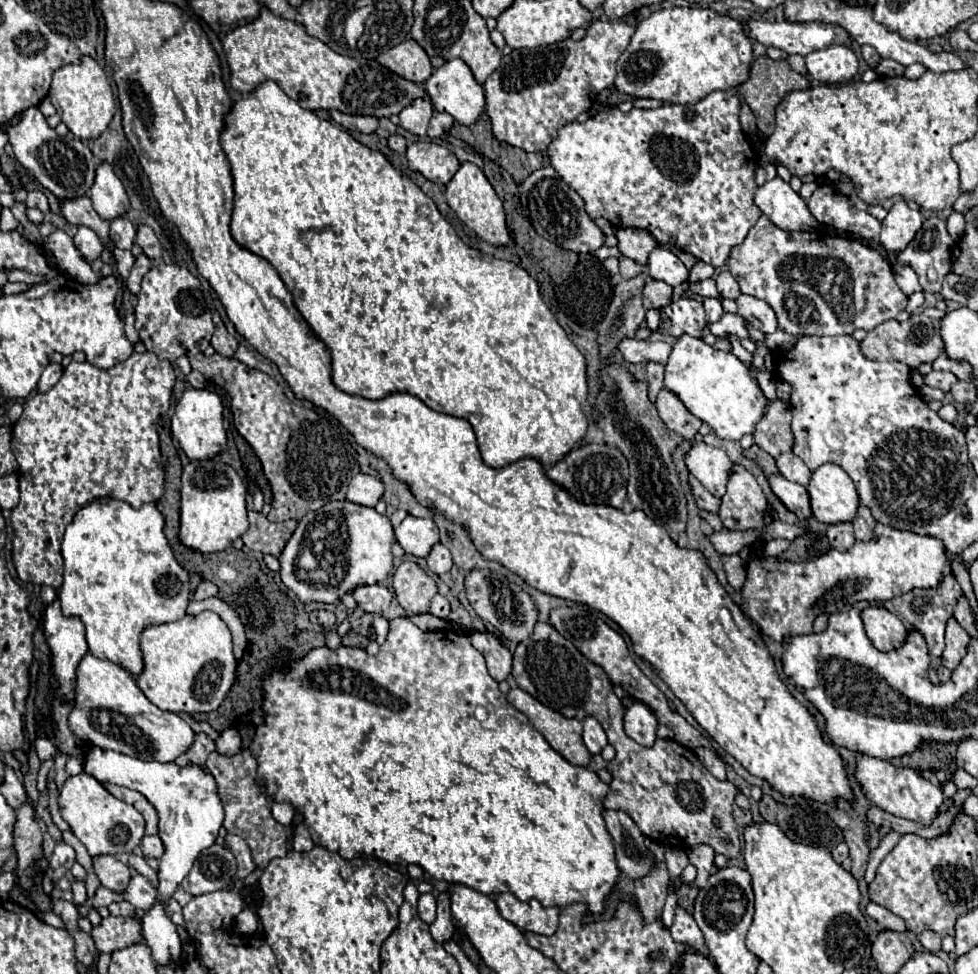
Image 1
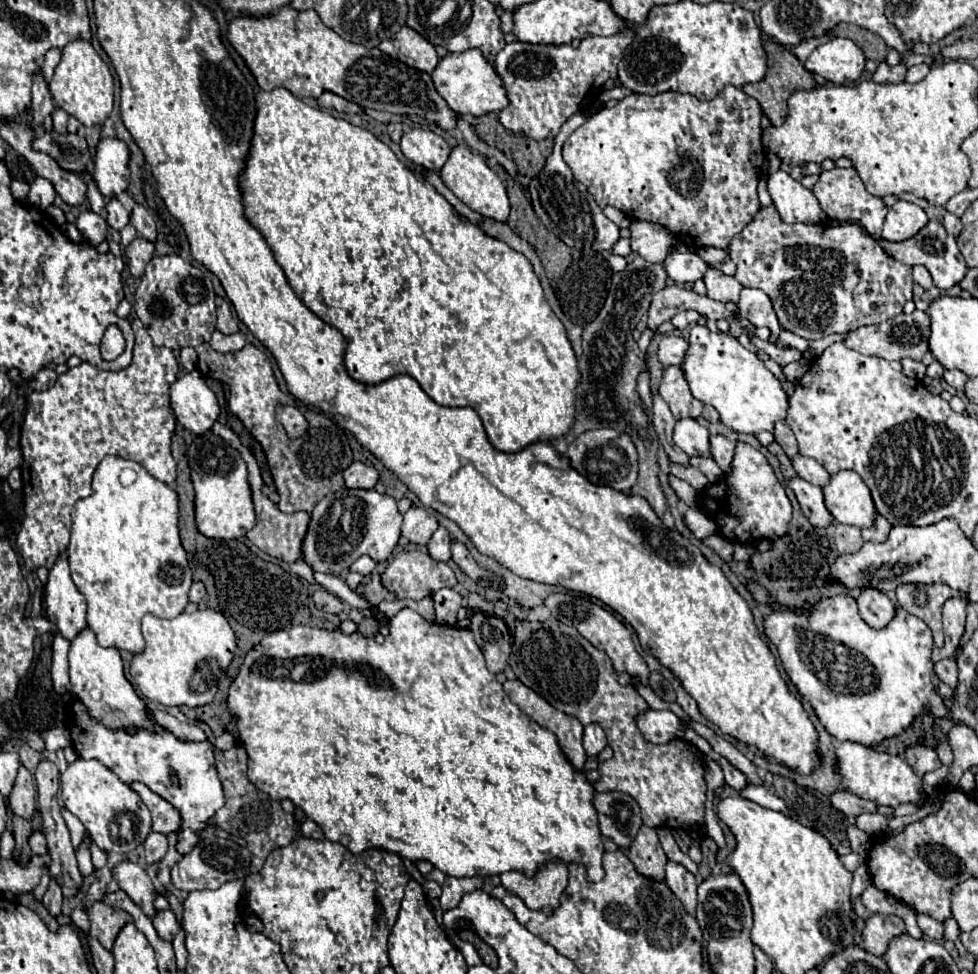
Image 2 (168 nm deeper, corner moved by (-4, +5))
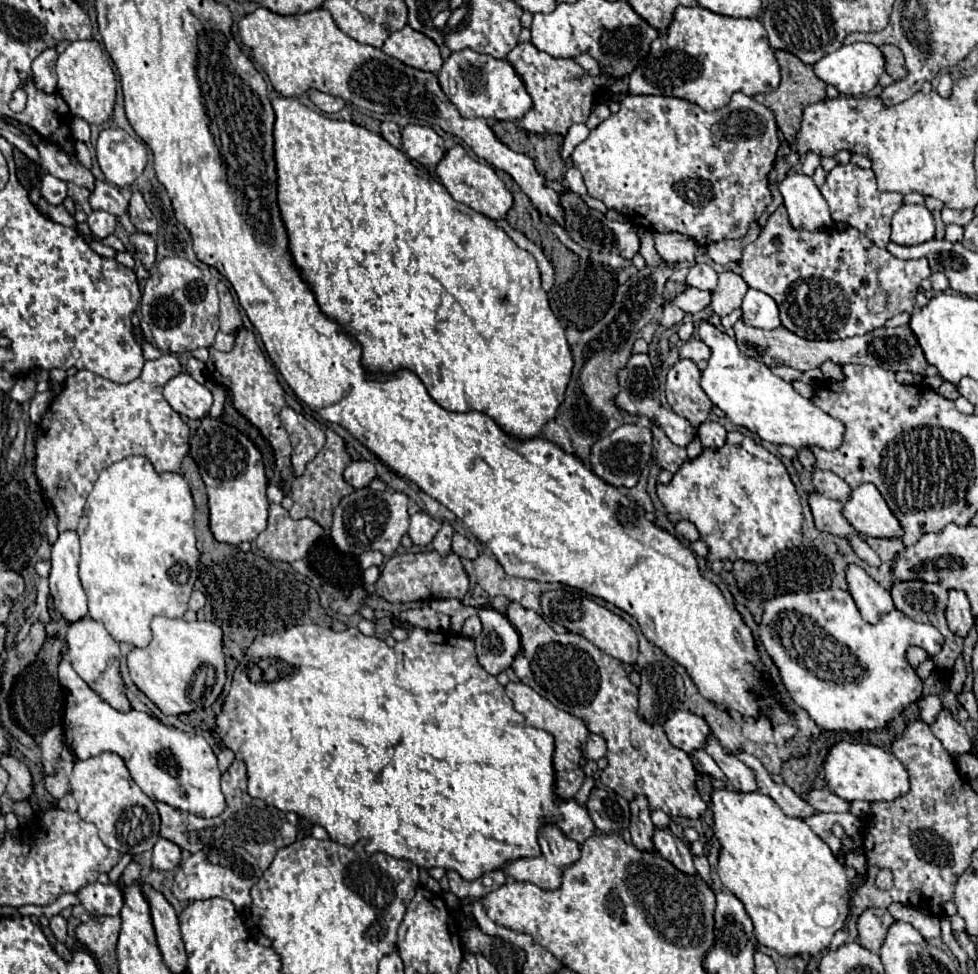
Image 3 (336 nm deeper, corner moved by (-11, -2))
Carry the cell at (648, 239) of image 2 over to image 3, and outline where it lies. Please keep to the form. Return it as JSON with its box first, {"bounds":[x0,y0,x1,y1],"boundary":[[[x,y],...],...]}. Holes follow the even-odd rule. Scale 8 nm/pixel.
{"bounds":[654,232,704,266],"boundary":[[[654,232],[654,244],[656,244],[656,250],[660,254],[660,258],[668,264],[668,266],[674,266],[678,262],[684,262],[684,260],[694,260],[696,256],[704,254],[704,248],[698,246],[692,238],[684,236],[684,234],[660,234],[660,232]]]}

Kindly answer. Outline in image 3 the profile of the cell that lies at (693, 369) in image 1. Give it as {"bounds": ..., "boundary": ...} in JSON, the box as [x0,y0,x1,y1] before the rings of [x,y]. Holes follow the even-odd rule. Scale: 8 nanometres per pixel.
{"bounds":[698,322,842,450],"boundary":[[[708,322],[700,324],[698,336],[706,346],[710,346],[712,352],[708,366],[702,372],[700,386],[712,404],[718,406],[732,424],[748,428],[752,434],[772,444],[788,444],[794,448],[816,444],[824,450],[836,450],[842,444],[842,422],[802,398],[790,382],[774,376],[766,364],[758,364],[758,360],[744,356],[734,338]]]}

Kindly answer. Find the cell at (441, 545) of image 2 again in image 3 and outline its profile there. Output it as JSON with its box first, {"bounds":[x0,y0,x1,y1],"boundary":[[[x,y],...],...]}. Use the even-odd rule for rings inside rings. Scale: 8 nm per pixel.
{"bounds":[432,524,454,556],"boundary":[[[442,524],[442,528],[440,528],[440,532],[436,534],[436,538],[432,540],[432,546],[434,546],[434,550],[440,554],[440,556],[448,556],[450,552],[452,552],[452,536],[454,536],[454,530],[452,530],[452,526],[450,524]]]}

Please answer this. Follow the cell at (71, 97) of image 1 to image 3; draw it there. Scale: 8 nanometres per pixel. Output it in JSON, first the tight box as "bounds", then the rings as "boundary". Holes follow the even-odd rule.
{"bounds":[56,40,116,124],"boundary":[[[96,40],[70,42],[68,48],[58,56],[56,74],[58,94],[66,100],[74,116],[84,118],[88,124],[104,124],[112,116],[116,102],[116,76]]]}

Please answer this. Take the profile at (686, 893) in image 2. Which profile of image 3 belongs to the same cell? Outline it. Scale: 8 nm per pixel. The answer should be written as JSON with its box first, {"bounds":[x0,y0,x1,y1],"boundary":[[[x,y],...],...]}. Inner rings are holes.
{"bounds":[654,830,696,876],"boundary":[[[656,830],[654,846],[656,846],[658,854],[664,860],[670,860],[670,864],[674,864],[680,872],[686,872],[688,876],[696,876],[696,868],[694,868],[688,846],[680,838],[676,838],[670,830]]]}

